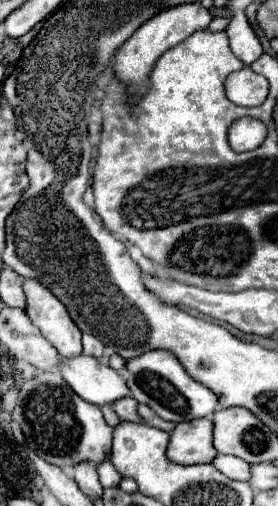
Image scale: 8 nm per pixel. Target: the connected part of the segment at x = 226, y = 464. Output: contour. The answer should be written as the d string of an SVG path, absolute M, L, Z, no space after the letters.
M217 454L211 464L213 464L219 472L223 472L225 476L229 476L231 480L243 480L243 482L249 480L249 468L251 468L251 466L249 466L245 460L239 460L237 456Z

